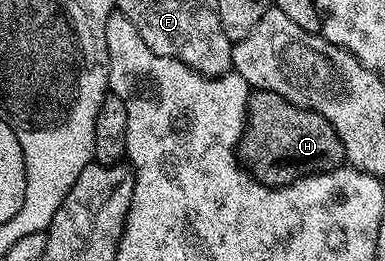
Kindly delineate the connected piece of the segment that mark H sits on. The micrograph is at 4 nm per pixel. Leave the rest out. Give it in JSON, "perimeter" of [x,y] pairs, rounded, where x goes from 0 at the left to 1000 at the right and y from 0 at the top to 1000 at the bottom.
{"perimeter":[[[665,345],[642,391],[642,483],[621,529],[616,590],[631,636],[696,716],[735,716],[795,670],[873,655],[901,605],[875,494],[834,433],[761,402],[706,349]]]}

